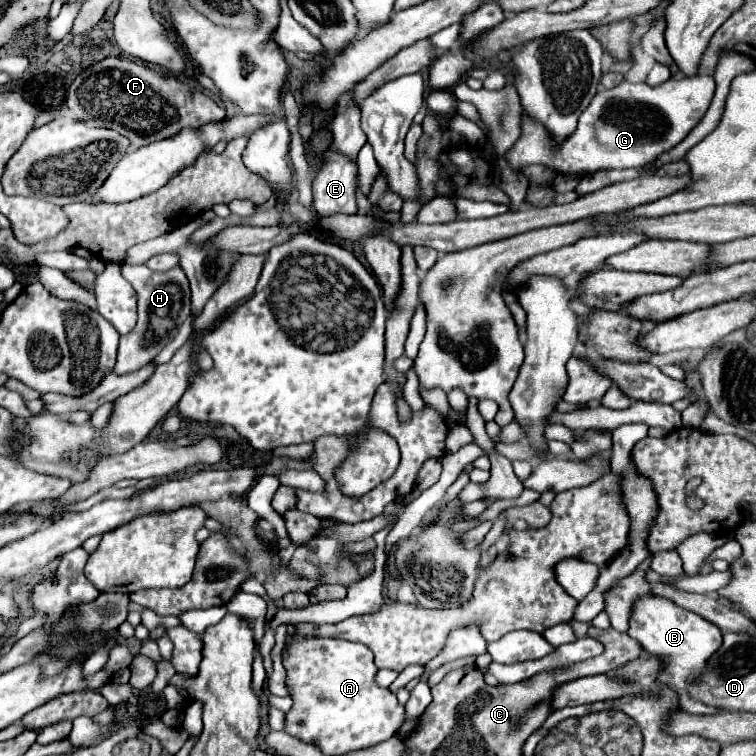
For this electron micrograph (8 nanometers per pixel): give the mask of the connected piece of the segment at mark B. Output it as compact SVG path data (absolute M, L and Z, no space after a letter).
M644 594L644 596L636 598L636 602L632 606L628 636L638 640L648 654L660 656L664 660L664 670L660 672L660 676L664 672L672 674L672 686L674 686L676 694L680 696L680 710L684 710L688 714L720 712L718 708L706 706L698 700L692 700L688 696L688 688L686 688L686 682L698 678L706 660L720 648L720 644L722 644L720 628L706 622L702 616L692 614L686 608L680 608L672 600L664 600L662 596L656 596L656 594Z

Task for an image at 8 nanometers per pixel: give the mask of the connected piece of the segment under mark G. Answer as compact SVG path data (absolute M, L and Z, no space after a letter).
M712 76L670 78L660 86L648 86L646 82L630 84L624 80L620 86L598 92L592 98L578 120L578 130L568 136L558 150L552 150L546 128L526 116L526 120L522 120L522 136L506 154L506 160L514 170L526 164L544 164L560 174L592 174L610 168L644 166L688 136L706 114L714 90L716 84Z

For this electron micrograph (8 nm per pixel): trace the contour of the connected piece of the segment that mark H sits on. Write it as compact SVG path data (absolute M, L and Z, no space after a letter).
M124 264L122 276L138 292L138 324L130 334L120 338L118 362L116 362L114 374L128 374L128 372L134 372L136 368L146 366L176 336L180 324L190 314L188 278L180 266L170 268L168 272L152 272L144 264L136 264L136 266Z

